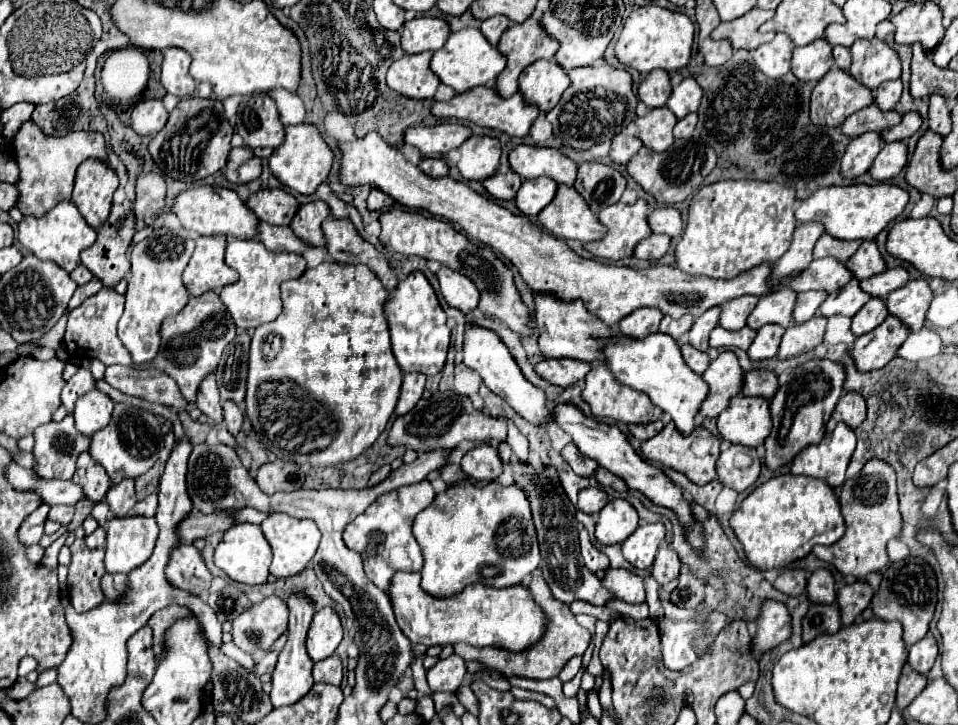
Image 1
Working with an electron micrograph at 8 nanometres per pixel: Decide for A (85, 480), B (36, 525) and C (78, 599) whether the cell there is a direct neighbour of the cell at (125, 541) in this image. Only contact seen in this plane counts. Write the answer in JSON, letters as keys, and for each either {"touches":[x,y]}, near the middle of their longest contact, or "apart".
{"A":"apart","B":"apart","C":{"touches":[103,561]}}

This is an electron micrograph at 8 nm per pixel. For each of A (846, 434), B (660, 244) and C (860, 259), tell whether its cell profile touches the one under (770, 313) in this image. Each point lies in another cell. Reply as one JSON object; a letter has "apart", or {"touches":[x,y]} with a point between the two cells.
{"A":"apart","B":"apart","C":"apart"}

